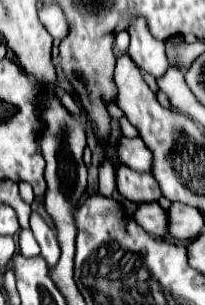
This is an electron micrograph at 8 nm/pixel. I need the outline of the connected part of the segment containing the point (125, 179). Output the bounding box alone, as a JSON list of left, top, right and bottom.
[116,164,160,202]

